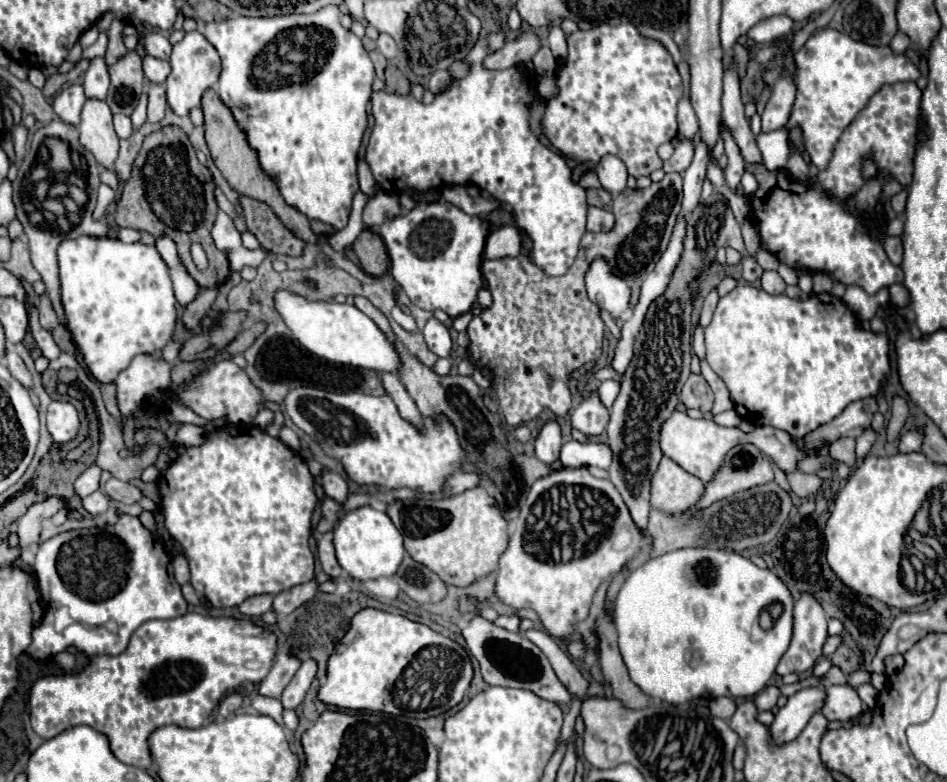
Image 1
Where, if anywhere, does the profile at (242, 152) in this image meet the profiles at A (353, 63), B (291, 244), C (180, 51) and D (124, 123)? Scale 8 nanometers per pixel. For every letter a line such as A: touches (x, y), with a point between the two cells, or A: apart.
A: touches (257, 157)
B: touches (276, 215)
C: touches (203, 95)
D: apart

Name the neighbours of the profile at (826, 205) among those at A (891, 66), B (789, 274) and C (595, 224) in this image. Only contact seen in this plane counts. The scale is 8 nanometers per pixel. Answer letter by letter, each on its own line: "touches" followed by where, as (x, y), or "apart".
A: touches (857, 114)
B: touches (788, 266)
C: apart

